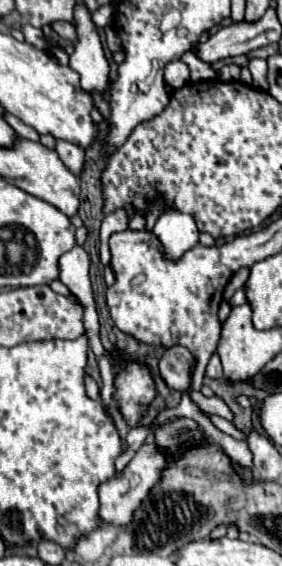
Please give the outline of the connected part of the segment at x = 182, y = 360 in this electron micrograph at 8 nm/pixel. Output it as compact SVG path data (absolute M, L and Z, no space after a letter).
M169 347L167 349L167 353L159 361L159 371L169 387L187 391L191 359L193 357L185 347Z

